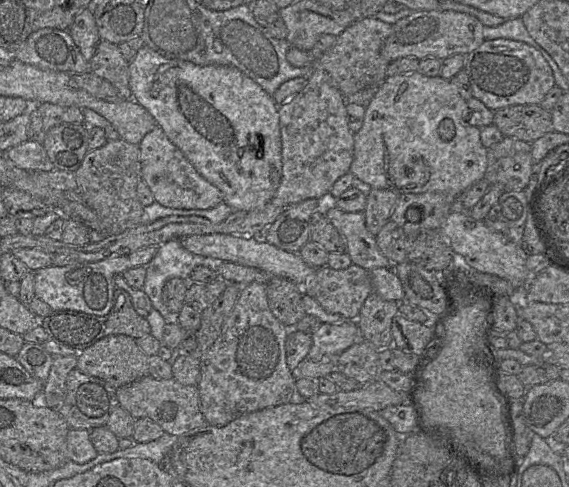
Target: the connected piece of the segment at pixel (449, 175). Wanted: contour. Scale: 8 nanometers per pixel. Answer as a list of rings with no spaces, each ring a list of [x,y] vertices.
[[[418,71],[386,77],[365,107],[360,130],[354,137],[354,157],[349,171],[372,188],[401,194],[442,192],[459,196],[484,178],[488,149],[481,141],[481,128],[468,123],[468,106],[450,80],[428,77]]]

